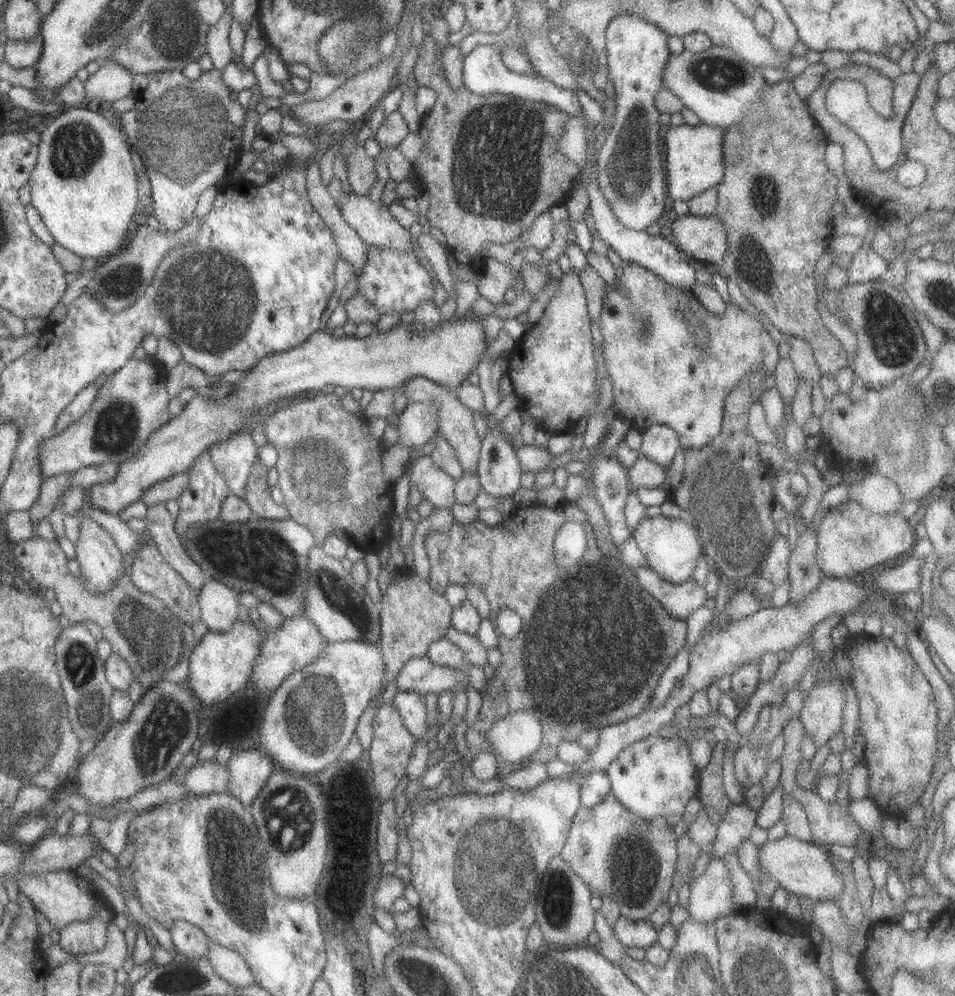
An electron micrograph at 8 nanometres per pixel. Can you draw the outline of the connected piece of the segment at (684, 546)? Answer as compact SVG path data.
M660 515L653 518L643 517L635 530L630 532L637 549L641 552L651 569L659 578L677 584L690 577L697 559L703 556L697 530L693 524L687 525L680 519L665 518Z

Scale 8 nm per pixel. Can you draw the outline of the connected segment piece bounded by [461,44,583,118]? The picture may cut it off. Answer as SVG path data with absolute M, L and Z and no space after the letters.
M477 44L462 61L461 82L470 93L476 95L506 94L535 102L544 102L550 107L567 114L569 117L581 117L581 107L573 91L559 88L543 77L521 75L507 70L501 62L500 52L493 45L481 46Z

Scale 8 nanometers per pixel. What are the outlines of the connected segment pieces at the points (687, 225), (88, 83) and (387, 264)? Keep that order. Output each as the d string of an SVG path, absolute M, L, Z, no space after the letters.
M714 214L709 216L683 215L672 222L671 232L675 246L683 253L690 262L698 265L705 261L712 265L718 265L725 254L726 238L724 228Z
M102 62L93 74L82 83L84 95L89 103L107 106L114 100L121 100L131 92L129 71L115 62Z
M368 247L365 265L359 274L355 292L365 297L379 315L412 312L421 301L433 296L431 277L410 252L399 254L396 250Z

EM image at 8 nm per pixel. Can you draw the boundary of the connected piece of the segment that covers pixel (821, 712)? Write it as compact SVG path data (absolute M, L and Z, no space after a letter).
M830 680L813 683L811 691L802 698L797 716L815 747L823 746L831 736L841 733L843 689L840 681Z

